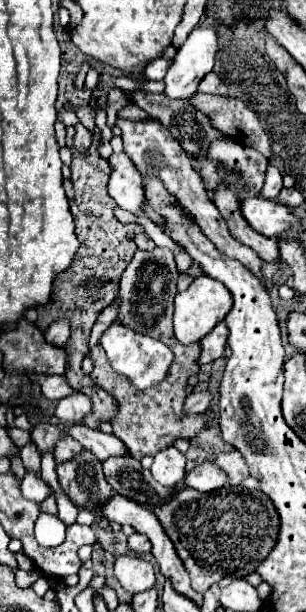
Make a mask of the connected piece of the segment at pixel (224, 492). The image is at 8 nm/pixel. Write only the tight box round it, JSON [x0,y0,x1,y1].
[153,486,279,594]

